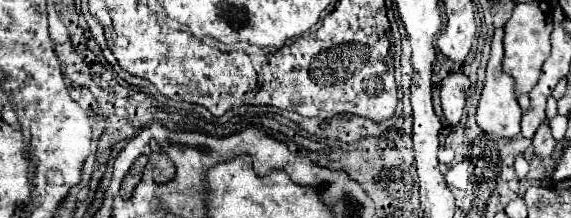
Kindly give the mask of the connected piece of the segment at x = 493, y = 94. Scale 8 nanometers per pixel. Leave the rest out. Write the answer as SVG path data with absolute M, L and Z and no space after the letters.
M495 29L493 35L493 43L491 43L491 55L489 55L489 63L487 63L487 71L485 71L485 85L483 85L483 93L477 105L477 125L491 135L497 137L515 137L521 127L521 107L515 99L515 91L513 91L513 79L503 73L501 69L501 61L503 61L503 29Z

